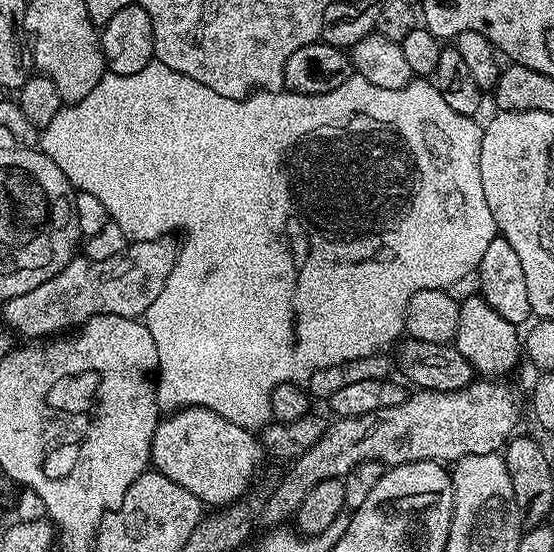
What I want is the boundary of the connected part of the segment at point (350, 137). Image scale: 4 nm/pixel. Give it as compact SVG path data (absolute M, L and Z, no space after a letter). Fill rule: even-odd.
M155 59L144 67L144 71L136 71L136 75L116 75L107 71L102 81L96 83L88 95L84 95L84 99L63 104L52 122L54 129L62 129L62 133L58 133L58 141L62 141L62 145L66 145L74 133L86 141L86 145L82 145L82 165L78 165L75 190L96 195L96 199L104 203L111 221L126 232L131 242L154 241L157 237L173 234L174 229L180 229L184 234L185 240L182 238L179 244L172 275L168 275L168 283L164 283L160 295L156 295L152 307L148 307L144 315L148 331L152 331L152 340L156 342L158 403L166 411L195 405L216 411L216 415L224 415L224 419L245 429L261 430L271 420L270 396L274 388L281 384L309 382L311 375L324 367L373 357L383 350L380 348L384 345L394 340L397 342L406 328L408 299L412 299L416 291L425 289L449 290L454 287L450 285L464 280L469 273L471 276L477 270L480 259L484 259L488 243L492 243L498 233L498 224L488 207L488 199L484 199L484 183L480 183L483 126L477 125L474 117L452 111L444 95L440 95L437 84L426 79L411 80L404 89L385 89L368 83L368 79L352 75L340 83L340 87L320 95L255 91L237 101L216 95L208 87L180 75L180 71L172 71L172 67L161 65ZM82 169L90 169L90 181L82 181ZM200 173L210 179L206 181L206 187L200 187L202 197L198 197L194 205L186 205L186 213L182 213L182 217L172 217L172 213L178 213L180 209L178 203L176 209L168 203L166 211L158 201L172 195L182 197L184 183L190 181L186 189L192 189L192 185L198 183L194 179Z

